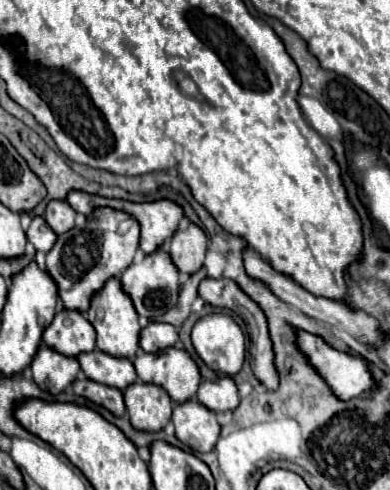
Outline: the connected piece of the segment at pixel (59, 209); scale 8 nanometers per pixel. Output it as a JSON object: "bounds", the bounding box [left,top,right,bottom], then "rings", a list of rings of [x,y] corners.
{"bounds":[45,201,75,235],"rings":[[[49,201],[45,209],[45,221],[51,225],[51,229],[57,235],[65,233],[75,223],[75,209],[71,209],[67,201]]]}

